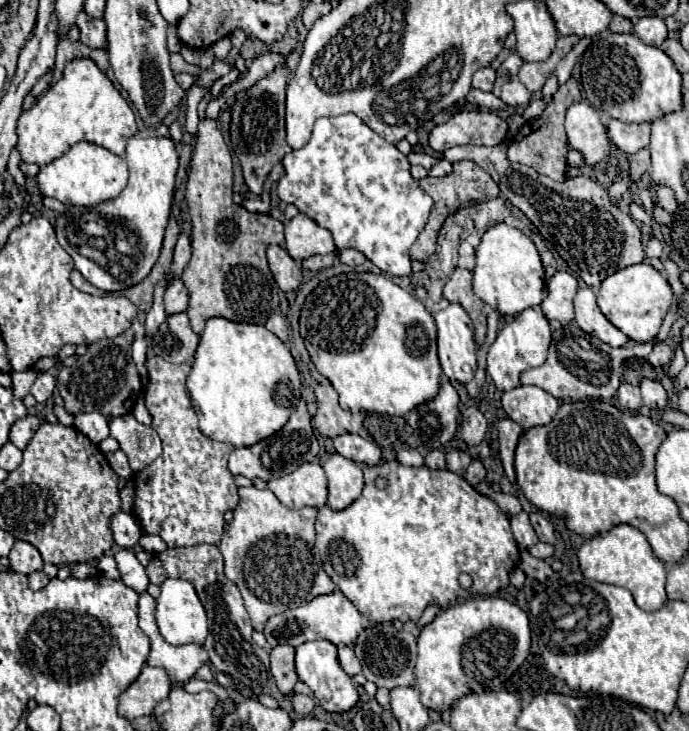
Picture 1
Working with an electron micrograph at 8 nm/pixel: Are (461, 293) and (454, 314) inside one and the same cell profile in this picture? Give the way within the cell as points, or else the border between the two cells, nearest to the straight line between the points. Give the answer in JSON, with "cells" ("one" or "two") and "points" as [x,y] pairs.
{"cells":"two","points":[[447,303],[459,303],[459,305],[461,305],[461,307],[465,309],[465,311],[469,314],[471,321],[473,322],[475,337]]}

